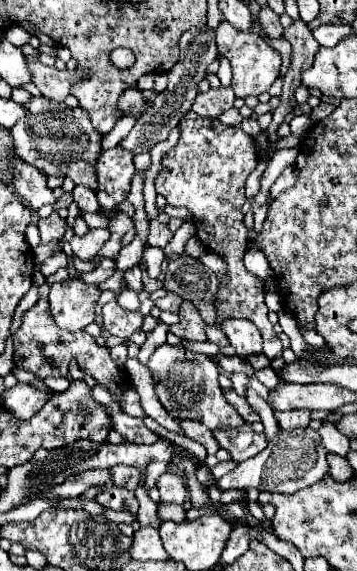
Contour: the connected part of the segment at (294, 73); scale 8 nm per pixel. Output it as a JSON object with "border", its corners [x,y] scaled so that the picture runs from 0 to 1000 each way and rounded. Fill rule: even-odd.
{"border":[[[829,35],[812,49],[801,49],[796,67],[818,77],[818,98],[812,98],[812,123],[796,133],[796,154],[784,168],[779,189],[762,196],[762,214],[751,221],[751,252],[756,263],[773,266],[773,249],[779,249],[779,221],[796,214],[796,203],[824,193],[829,175],[824,175],[824,158],[840,151],[840,133],[857,119],[874,116],[880,91],[896,84],[896,77],[880,70],[874,53],[863,49],[857,39]]]}

